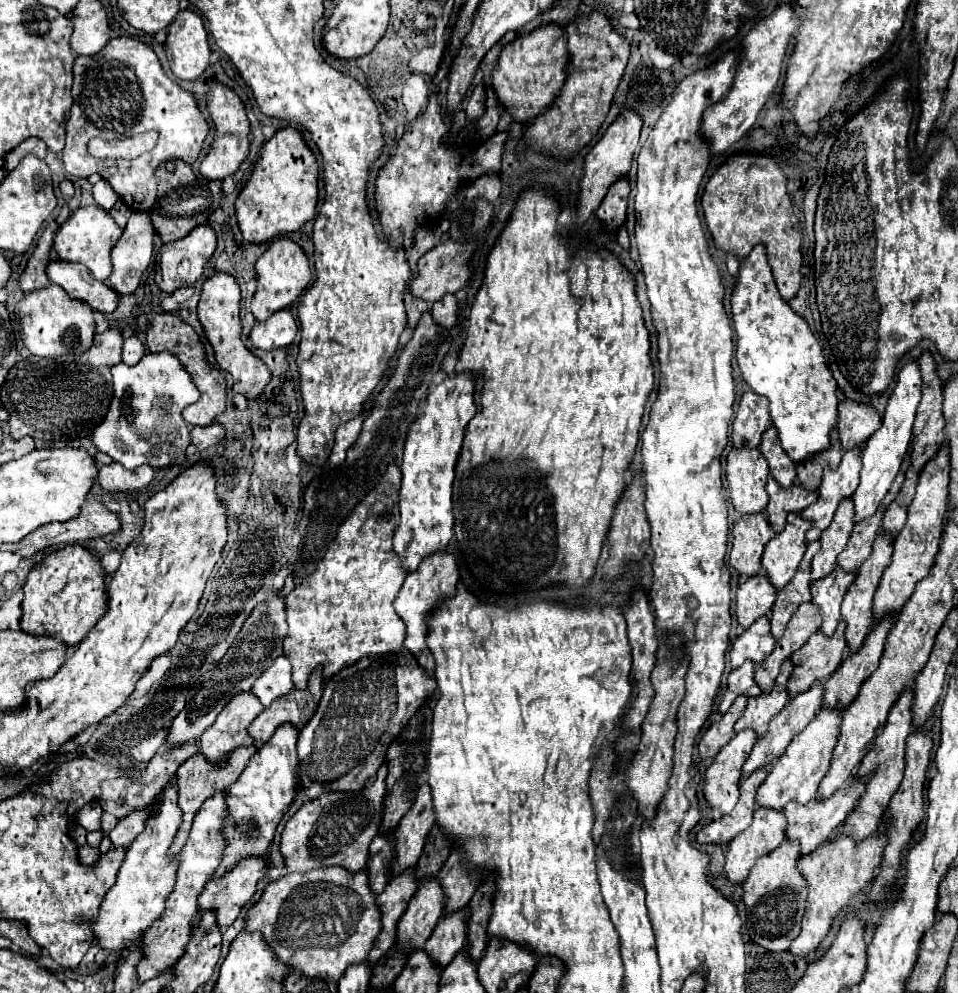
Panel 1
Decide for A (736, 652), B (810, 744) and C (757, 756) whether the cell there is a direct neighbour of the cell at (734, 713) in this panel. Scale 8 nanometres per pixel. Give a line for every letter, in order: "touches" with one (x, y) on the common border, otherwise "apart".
A: apart
B: apart
C: apart

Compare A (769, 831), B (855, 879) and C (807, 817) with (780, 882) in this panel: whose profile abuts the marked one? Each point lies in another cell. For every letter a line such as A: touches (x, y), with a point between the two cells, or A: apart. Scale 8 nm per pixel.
A: touches (761, 857)
B: touches (805, 902)
C: touches (795, 844)

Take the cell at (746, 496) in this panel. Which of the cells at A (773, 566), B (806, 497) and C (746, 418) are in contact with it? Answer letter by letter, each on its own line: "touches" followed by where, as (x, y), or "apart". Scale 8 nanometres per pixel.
A: apart
B: touches (765, 486)
C: touches (746, 447)

